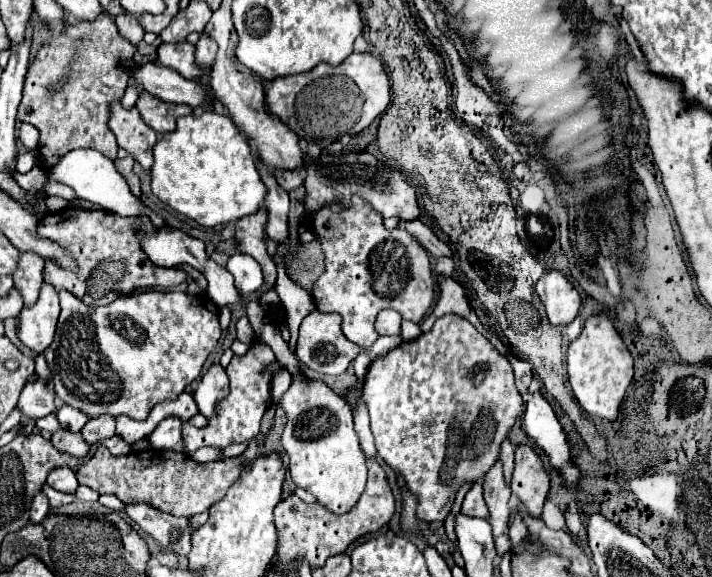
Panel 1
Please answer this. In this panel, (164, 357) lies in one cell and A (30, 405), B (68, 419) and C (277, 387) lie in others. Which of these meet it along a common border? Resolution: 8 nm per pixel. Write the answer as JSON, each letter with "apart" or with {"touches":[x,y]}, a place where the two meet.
{"A":{"touches":[55,393]},"B":{"touches":[76,408]},"C":"apart"}

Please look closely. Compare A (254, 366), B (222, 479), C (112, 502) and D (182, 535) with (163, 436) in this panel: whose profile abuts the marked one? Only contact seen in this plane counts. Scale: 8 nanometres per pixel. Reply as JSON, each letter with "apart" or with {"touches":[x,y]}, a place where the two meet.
{"A":{"touches":[181,436]},"B":{"touches":[166,449]},"C":"apart","D":"apart"}

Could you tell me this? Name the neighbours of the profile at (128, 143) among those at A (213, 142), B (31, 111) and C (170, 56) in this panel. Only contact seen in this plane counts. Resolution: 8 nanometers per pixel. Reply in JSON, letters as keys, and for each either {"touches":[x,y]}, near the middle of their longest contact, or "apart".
{"A":{"touches":[153,154]},"B":{"touches":[109,125]},"C":"apart"}

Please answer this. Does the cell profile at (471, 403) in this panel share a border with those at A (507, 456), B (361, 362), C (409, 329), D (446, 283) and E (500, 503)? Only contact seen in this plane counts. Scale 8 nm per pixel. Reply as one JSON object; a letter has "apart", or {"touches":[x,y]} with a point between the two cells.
{"A":{"touches":[500,448]},"B":{"touches":[367,370]},"C":{"touches":[414,338]},"D":{"touches":[434,322]},"E":{"touches":[488,470]}}

